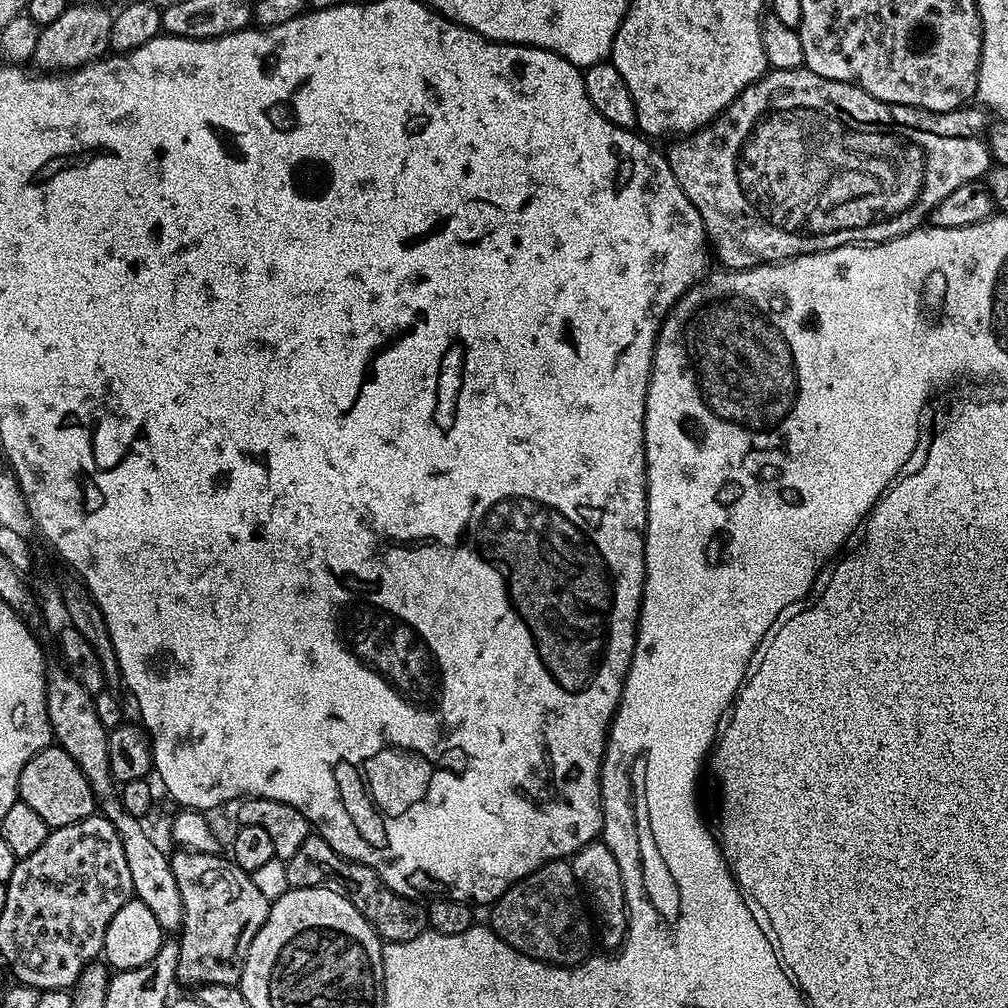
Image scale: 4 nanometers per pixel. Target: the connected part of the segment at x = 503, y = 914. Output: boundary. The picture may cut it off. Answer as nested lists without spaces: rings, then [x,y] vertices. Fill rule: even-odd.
[[[567,859],[552,860],[512,884],[490,905],[487,923],[502,942],[557,968],[575,968],[593,955],[594,924],[581,885]]]

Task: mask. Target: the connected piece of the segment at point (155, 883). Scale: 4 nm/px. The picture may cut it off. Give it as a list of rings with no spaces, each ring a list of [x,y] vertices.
[[[119,799],[103,801],[103,815],[107,816],[109,822],[118,830],[122,851],[126,853],[126,862],[130,866],[130,882],[135,899],[143,902],[154,913],[158,919],[160,928],[166,932],[177,931],[183,925],[184,900],[181,898],[178,885],[174,880],[174,873],[169,864],[169,857],[163,850],[144,833],[144,824],[135,820],[120,805]]]

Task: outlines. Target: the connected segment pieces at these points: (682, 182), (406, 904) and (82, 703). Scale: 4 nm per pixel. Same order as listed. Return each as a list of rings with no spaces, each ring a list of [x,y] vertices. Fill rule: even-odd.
[[[806,67],[769,70],[749,88],[742,90],[742,94],[738,94],[738,98],[734,98],[734,102],[730,102],[730,106],[726,106],[726,110],[712,123],[695,133],[691,137],[692,144],[673,143],[676,145],[667,149],[666,155],[670,170],[674,170],[674,178],[678,178],[678,186],[682,186],[686,198],[694,202],[702,218],[715,259],[717,256],[724,263],[721,265],[728,270],[757,268],[760,264],[775,264],[811,252],[828,252],[831,248],[883,244],[896,236],[916,231],[931,217],[934,206],[938,206],[946,194],[954,194],[954,190],[963,184],[979,181],[993,163],[986,139],[990,117],[984,113],[987,111],[983,107],[972,107],[956,108],[953,112],[931,112],[905,104],[887,104],[857,84],[822,78]],[[794,104],[826,108],[830,114],[840,116],[858,128],[880,128],[892,118],[900,122],[896,128],[904,128],[908,132],[910,128],[918,128],[918,132],[910,134],[914,138],[924,136],[924,180],[920,178],[920,154],[916,148],[886,136],[874,136],[874,130],[842,132],[838,122],[834,122],[836,126],[832,122],[808,124],[808,114],[804,114],[804,108]],[[910,116],[924,116],[924,126],[920,122],[914,126],[914,122],[904,120]],[[866,170],[878,172],[878,176],[884,180],[886,206],[876,228],[872,228],[872,208],[866,206]],[[920,196],[922,202],[918,200],[918,206],[904,209],[912,198],[916,200]]]
[[[319,834],[308,835],[306,842],[302,842],[298,850],[296,860],[308,860],[309,866],[316,868],[318,875],[325,876],[328,879],[325,881],[331,887],[343,892],[344,897],[356,907],[358,914],[362,914],[362,918],[370,922],[381,941],[394,944],[410,942],[410,938],[418,938],[423,932],[429,931],[428,909],[423,903],[415,904],[412,896],[400,896],[390,890],[390,886],[382,882],[382,878],[373,868],[359,864],[356,860],[345,860]]]
[[[59,662],[49,663],[44,673],[46,682],[46,702],[48,707],[48,721],[52,727],[52,734],[55,743],[78,762],[82,774],[90,782],[92,791],[97,797],[113,795],[114,781],[110,774],[110,764],[108,762],[108,734],[109,729],[98,722],[98,714],[94,711],[93,693],[87,692],[72,675],[64,669],[64,665]]]

